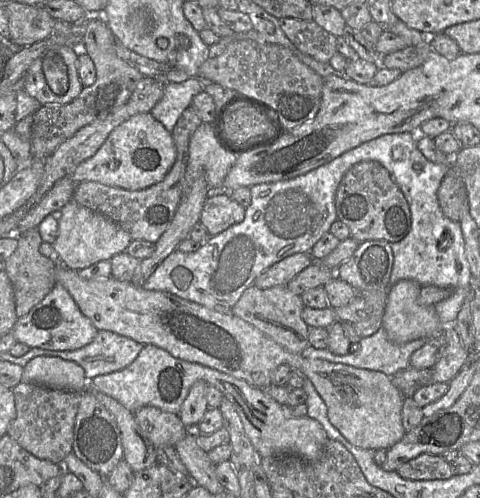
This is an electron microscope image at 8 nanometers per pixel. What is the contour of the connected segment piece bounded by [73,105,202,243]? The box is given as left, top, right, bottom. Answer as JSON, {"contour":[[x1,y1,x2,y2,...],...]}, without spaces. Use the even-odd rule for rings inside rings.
{"contour":[[189,105,182,112,172,131,173,142,176,148,176,160,160,182,142,190,130,191,95,181,83,181,77,184,73,199,78,204,112,219,129,233,132,240,157,242,169,227,185,194,184,174,188,160,189,141,201,123,202,121,192,105]]}

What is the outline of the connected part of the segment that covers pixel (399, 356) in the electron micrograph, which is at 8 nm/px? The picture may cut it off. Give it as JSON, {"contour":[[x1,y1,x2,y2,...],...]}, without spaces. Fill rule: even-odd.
{"contour":[[381,327,371,336,361,338,355,352,337,355,326,349,308,346,301,352,303,358,320,359,336,364,350,365,355,368,380,371,388,376,410,367,412,354,423,346,425,339,415,339,397,344,389,340]]}

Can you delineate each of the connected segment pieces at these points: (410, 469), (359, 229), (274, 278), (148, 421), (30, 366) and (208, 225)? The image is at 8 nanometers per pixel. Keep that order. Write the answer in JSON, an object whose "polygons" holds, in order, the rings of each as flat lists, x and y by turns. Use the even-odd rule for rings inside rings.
{"polygons":[[[421,454,400,466,396,472,402,478,414,481,449,479,454,475,450,463,433,454]],[[362,161,352,166,340,181,335,195,337,219,346,224,351,237,361,243,367,240,402,240,411,227,408,202,392,179,389,171,379,162]],[[296,253,265,269,254,281,260,289,286,286,298,273,313,262,310,253]],[[152,406,139,408,133,414,140,429,155,448,174,446,187,435,187,428,177,414]],[[38,356,23,367,22,382,84,392,88,382,84,369,76,362,53,356]],[[211,192,201,211,199,222,207,229,209,236,215,236,233,224,240,223,245,217,246,208,231,199,228,192]]]}

